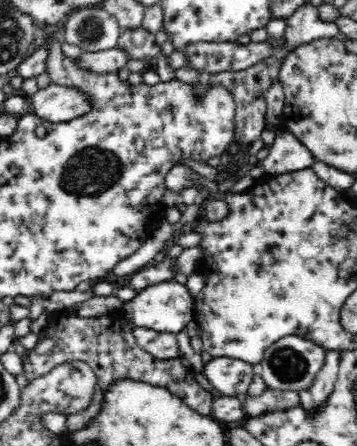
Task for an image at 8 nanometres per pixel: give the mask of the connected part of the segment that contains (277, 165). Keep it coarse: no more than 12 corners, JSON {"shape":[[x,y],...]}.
{"shape":[[276,130],[265,174],[311,169],[315,156],[289,130]]}

